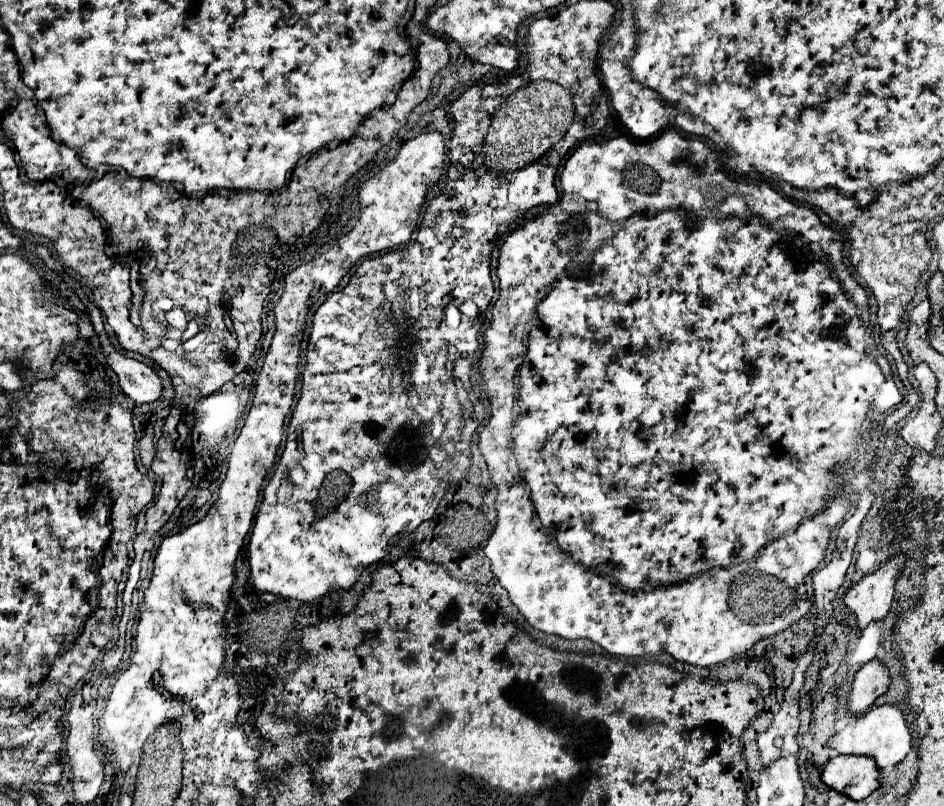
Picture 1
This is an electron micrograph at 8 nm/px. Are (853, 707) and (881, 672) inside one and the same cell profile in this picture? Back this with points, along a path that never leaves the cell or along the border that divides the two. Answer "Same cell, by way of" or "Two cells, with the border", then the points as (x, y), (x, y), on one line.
Same cell, by way of (861, 686)

